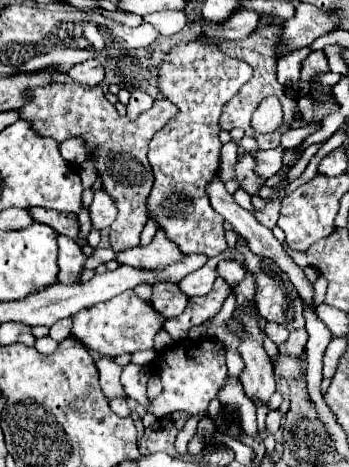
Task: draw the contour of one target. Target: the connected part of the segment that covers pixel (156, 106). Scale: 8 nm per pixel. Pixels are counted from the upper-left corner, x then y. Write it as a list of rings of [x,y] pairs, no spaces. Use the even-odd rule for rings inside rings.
[[[55,81],[47,87],[33,89],[33,99],[21,107],[21,117],[27,119],[39,135],[53,137],[57,143],[79,135],[87,139],[91,147],[91,157],[97,157],[97,171],[103,179],[103,189],[117,201],[119,215],[111,225],[111,247],[123,251],[127,247],[139,245],[139,235],[147,223],[145,201],[153,189],[153,169],[147,159],[149,141],[157,129],[163,129],[173,117],[177,117],[177,107],[167,99],[157,99],[149,111],[145,111],[137,121],[119,117],[115,105],[105,99],[99,87],[83,87],[73,81]]]

